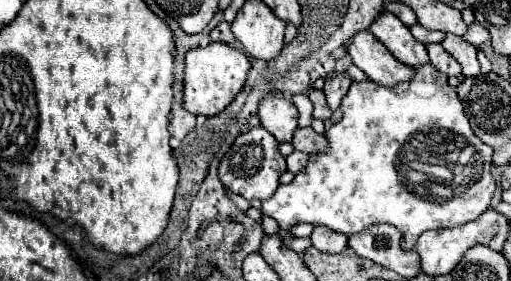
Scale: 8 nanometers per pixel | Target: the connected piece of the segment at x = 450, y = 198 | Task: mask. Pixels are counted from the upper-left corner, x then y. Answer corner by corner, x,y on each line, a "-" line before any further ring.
431,63
417,67
409,81
395,87
383,87
369,79
351,83
341,111
341,121
325,131
327,149
311,153
307,167
295,175
293,183
279,185
273,197
263,201
261,211
273,217
283,229
295,223
311,223
353,235
375,223
391,223
403,231
405,249
413,249
423,231
457,227
489,209
495,191
491,175
493,151
473,135
457,89

